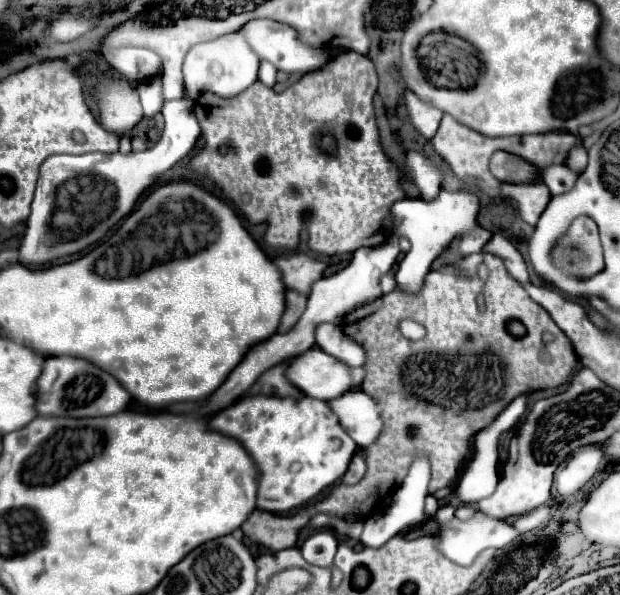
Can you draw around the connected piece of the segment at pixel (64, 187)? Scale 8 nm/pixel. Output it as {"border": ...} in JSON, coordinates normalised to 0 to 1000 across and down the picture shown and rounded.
{"border":[[[269,168],[260,188],[266,192],[266,218],[253,245],[244,252],[208,259],[89,259],[66,276],[50,363],[31,417],[34,447],[79,444],[160,407],[215,353],[221,333],[253,303],[256,292],[308,259],[324,229],[324,212],[311,192],[311,168]]]}

